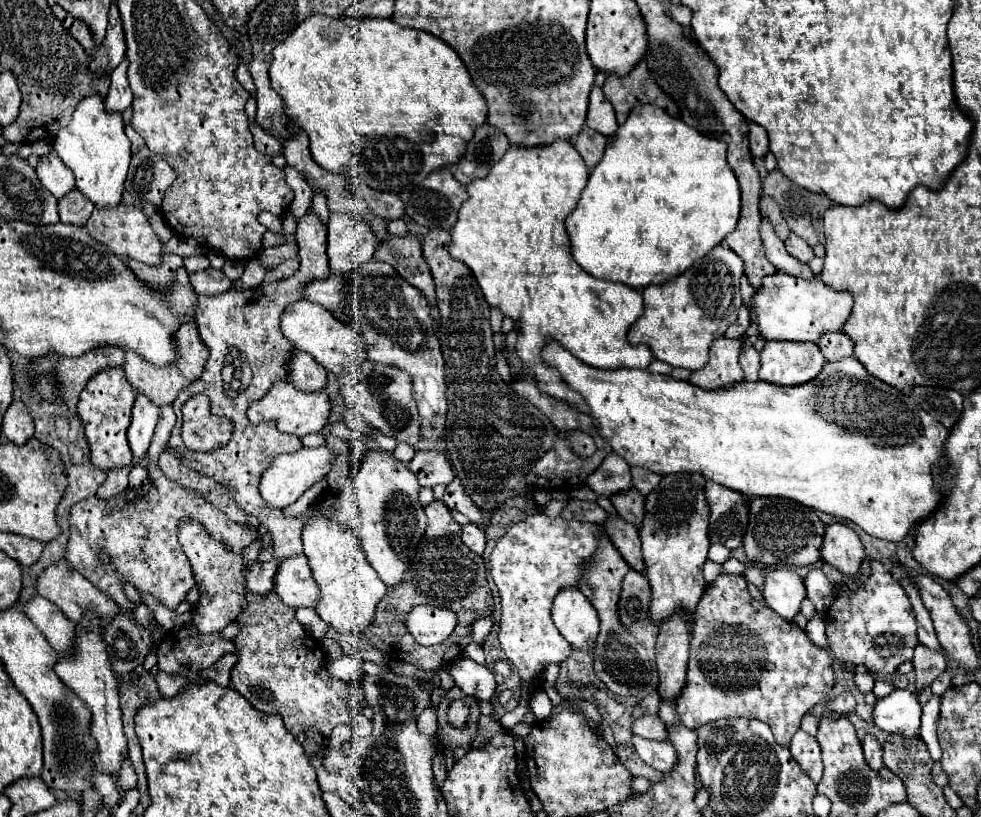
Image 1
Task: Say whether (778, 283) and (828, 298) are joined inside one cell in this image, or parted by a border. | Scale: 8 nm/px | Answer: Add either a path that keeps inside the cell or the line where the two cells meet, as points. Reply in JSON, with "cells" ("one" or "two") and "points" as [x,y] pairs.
{"cells":"one","points":[[821,299]]}

